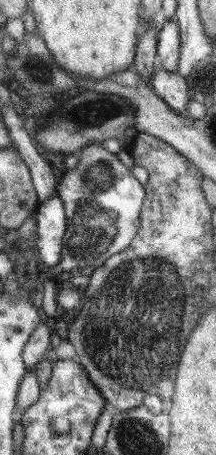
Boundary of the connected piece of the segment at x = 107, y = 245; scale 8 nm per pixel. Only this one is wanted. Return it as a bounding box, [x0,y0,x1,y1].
[41,144,148,278]

